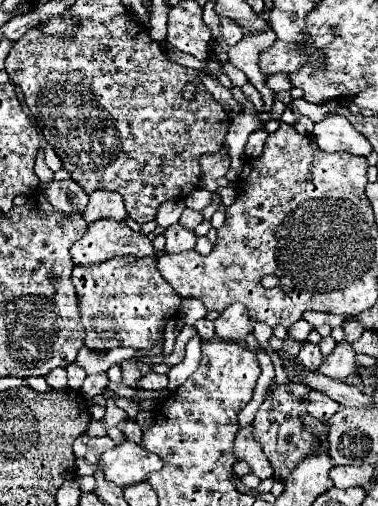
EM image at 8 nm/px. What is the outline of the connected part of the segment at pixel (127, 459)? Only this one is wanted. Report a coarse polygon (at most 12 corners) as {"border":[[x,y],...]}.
{"border":[[125,441],[99,457],[105,479],[141,483],[163,467],[155,453]]}

